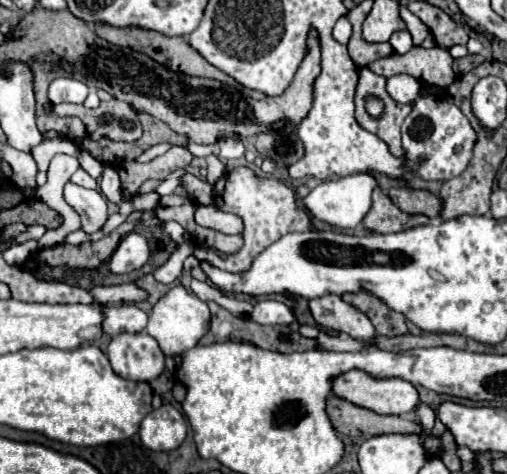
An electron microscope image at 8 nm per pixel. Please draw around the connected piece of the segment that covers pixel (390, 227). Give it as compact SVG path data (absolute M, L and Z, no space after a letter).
M376 187L376 191L372 195L372 209L364 217L362 227L370 229L374 233L398 233L398 231L404 231L404 229L410 229L410 227L418 227L418 225L426 225L426 223L428 223L428 217L402 213L390 201L386 191Z

